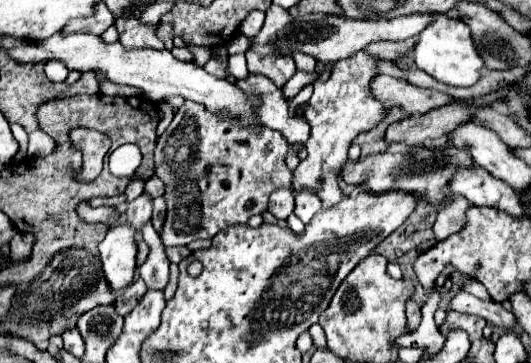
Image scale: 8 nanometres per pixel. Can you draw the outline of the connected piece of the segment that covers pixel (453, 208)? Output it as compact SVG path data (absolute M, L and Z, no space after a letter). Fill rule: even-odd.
M451 196L451 200L437 212L437 220L433 224L435 240L445 240L449 234L455 234L455 230L459 232L465 208L469 208L469 202L463 196Z

